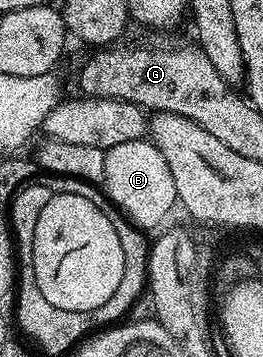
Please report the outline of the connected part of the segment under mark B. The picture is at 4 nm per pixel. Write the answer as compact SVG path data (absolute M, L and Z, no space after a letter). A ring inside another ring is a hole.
M151 139L134 142L118 142L118 146L107 149L106 174L103 191L109 201L119 208L137 228L149 230L159 229L164 219L177 207L174 177L170 174L170 166L166 166L166 158L154 147Z

